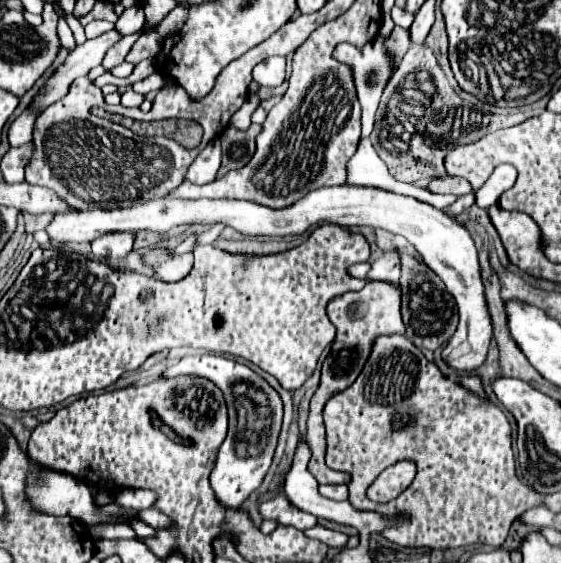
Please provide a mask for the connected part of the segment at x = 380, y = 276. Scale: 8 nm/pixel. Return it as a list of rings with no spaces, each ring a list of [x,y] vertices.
[[[388,250],[382,254],[380,260],[376,260],[372,264],[372,270],[368,274],[368,280],[384,280],[384,282],[392,282],[396,284],[400,280],[400,256],[398,250]]]

